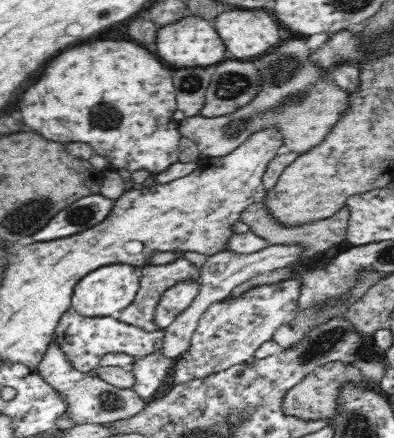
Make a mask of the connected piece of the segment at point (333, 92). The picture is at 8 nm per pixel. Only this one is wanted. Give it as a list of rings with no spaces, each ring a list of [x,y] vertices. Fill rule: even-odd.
[[[300,39],[286,41],[276,51],[266,53],[258,59],[260,74],[264,78],[263,88],[248,105],[220,117],[185,116],[178,122],[180,135],[194,141],[204,158],[224,157],[252,137],[254,132],[264,128],[280,128],[284,150],[288,152],[306,153],[320,145],[348,111],[350,100],[332,76],[319,69],[308,55],[310,49]]]

